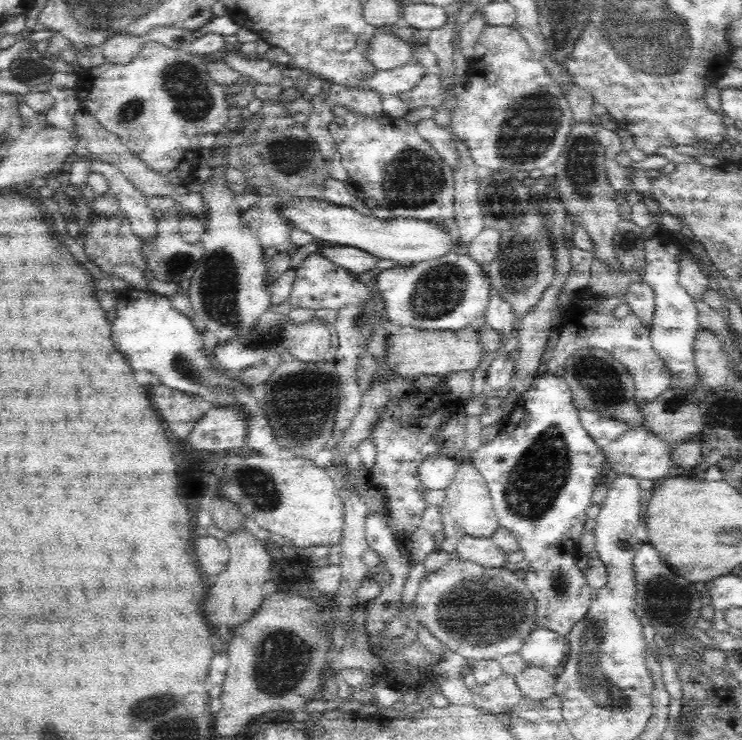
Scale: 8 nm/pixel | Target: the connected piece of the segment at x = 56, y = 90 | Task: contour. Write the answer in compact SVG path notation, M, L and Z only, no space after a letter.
M50 87L46 92L55 99L54 106L47 112L47 121L50 126L76 133L75 115L79 112L79 99L75 89L64 87Z

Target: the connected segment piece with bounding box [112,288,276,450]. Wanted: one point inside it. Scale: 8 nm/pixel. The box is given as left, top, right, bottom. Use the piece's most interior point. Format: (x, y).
(168, 343)

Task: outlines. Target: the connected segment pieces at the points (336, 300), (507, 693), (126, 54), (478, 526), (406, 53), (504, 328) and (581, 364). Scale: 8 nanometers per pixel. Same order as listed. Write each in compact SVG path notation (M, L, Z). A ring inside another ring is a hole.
M311 253L304 257L304 261L295 268L296 276L287 303L293 309L342 310L346 306L362 308L372 294L372 287L368 279L351 274L345 268L328 260L320 253Z
M504 672L487 683L478 683L471 688L471 693L472 703L480 713L492 714L498 718L511 715L522 698L515 677Z
M116 34L110 36L101 49L106 63L128 64L132 62L145 43L145 39L133 34Z
M470 461L458 463L454 478L446 487L444 504L448 509L448 513L450 513L450 517L462 529L464 535L489 537L499 527L487 482L482 473Z
M378 27L370 37L365 55L375 70L392 70L404 66L413 57L410 42L395 36L392 27Z
M480 264L480 267L482 267L482 271L484 271L486 275L488 275L488 281L490 281L490 296L489 296L490 302L485 312L485 320L487 321L488 324L491 325L491 327L494 330L497 330L501 334L501 336L503 336L503 344L506 345L508 340L512 338L512 330L514 330L514 328L512 327L512 323L513 320L515 319L514 315L512 314L512 309L510 308L510 304L508 304L505 300L502 300L502 298L500 298L500 295L498 294L498 291L493 287L493 282L491 282L491 279L489 278L489 274L487 274L488 266L484 266L483 264Z
M584 347L578 349L572 355L564 367L565 382L571 390L575 407L578 410L585 408L593 410L604 418L615 418L623 422L628 429L638 428L643 424L644 417L642 409L636 403L634 382L626 367L614 360L604 350Z

